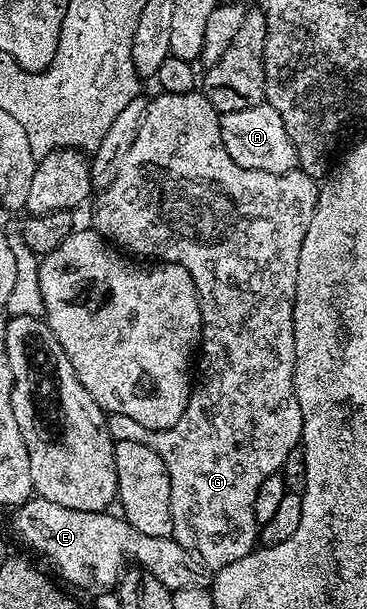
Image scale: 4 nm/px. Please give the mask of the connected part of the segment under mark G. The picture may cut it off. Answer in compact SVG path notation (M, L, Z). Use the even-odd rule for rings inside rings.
M200 92L161 93L145 106L145 114L141 116L141 124L133 134L133 142L129 150L116 162L115 172L108 178L109 186L101 193L97 206L93 209L92 228L106 242L114 241L133 253L146 253L153 259L168 259L189 272L201 303L201 335L199 338L199 357L201 353L201 382L192 386L189 404L183 415L169 429L153 431L148 434L147 444L154 453L161 456L165 465L165 473L169 476L169 519L171 537L182 550L194 553L210 571L216 571L243 559L255 548L255 525L253 504L257 498L257 488L273 473L278 472L285 462L290 460L289 453L298 448L301 439L301 414L291 404L291 381L281 374L281 361L277 358L277 349L273 346L273 336L277 333L277 284L281 281L281 272L285 269L285 256L292 254L301 244L301 236L305 233L305 223L315 200L315 181L300 171L291 173L260 173L254 169L244 169L233 162L225 150L219 147L217 118L219 114L207 98Z

